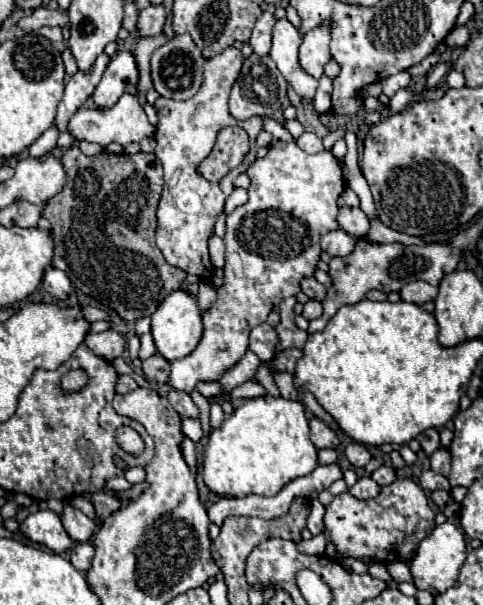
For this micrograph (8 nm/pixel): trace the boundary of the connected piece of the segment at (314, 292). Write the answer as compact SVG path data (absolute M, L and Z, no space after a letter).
M304 278L302 280L302 292L312 298L312 300L318 300L322 302L326 298L326 288L316 280L316 278Z

